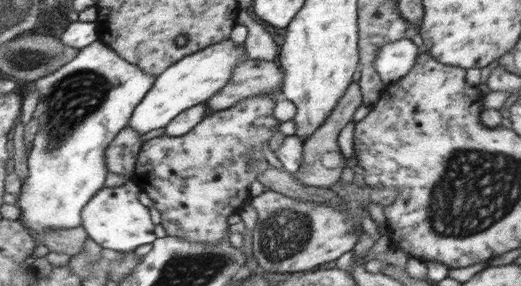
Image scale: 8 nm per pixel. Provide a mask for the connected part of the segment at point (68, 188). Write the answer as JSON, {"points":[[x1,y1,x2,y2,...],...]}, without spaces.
{"points":[[100,40,81,48,74,60,56,72,28,82,23,93,36,91,39,95,32,116,40,121,40,132,32,142,27,158,28,177,18,198,19,208,24,212,22,223,25,227,32,228,40,236,43,231,83,225,83,209,105,188,109,172,106,149,129,126,134,111,150,92,150,86,154,82,154,75,144,72,141,66,128,62,117,50]]}

